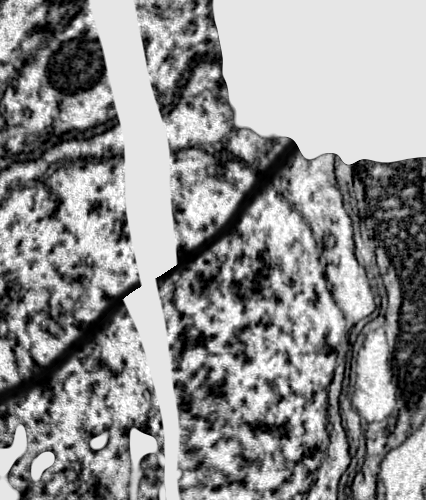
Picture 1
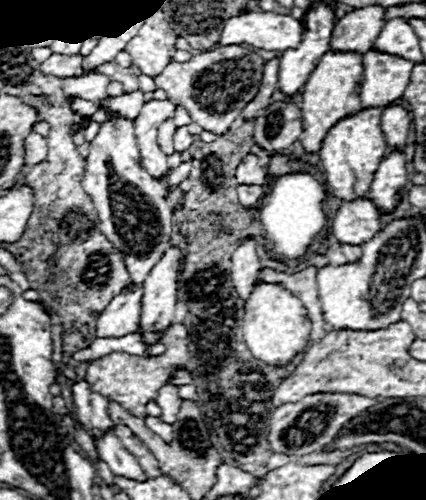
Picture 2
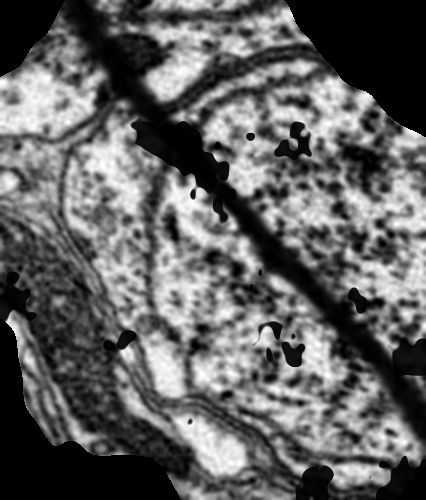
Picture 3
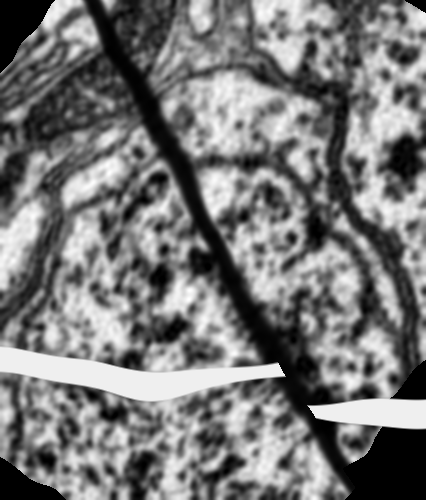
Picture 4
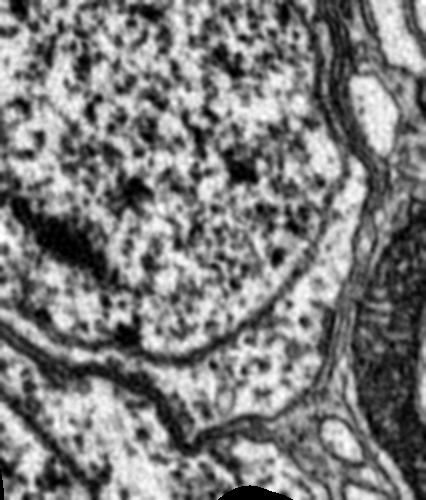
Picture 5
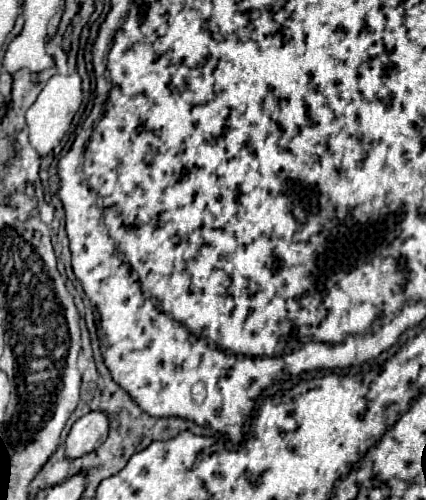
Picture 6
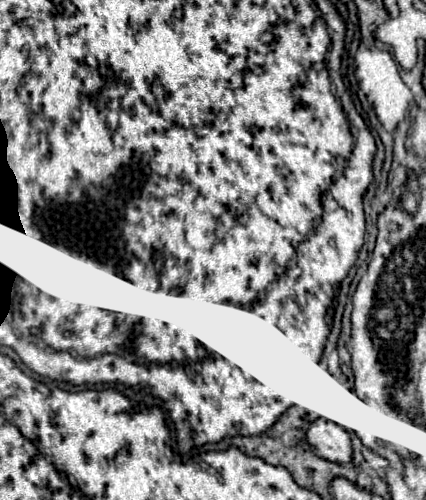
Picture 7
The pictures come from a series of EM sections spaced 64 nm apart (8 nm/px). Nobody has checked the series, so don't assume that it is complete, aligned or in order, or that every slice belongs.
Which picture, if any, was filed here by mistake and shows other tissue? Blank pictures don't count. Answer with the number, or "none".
2

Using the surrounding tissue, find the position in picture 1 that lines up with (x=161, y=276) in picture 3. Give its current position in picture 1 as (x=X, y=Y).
(x=284, y=214)

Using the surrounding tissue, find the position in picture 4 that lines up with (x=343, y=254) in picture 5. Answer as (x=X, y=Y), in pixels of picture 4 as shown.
(x=135, y=140)

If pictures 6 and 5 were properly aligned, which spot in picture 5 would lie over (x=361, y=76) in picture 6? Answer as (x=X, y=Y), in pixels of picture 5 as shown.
(x=64, y=76)

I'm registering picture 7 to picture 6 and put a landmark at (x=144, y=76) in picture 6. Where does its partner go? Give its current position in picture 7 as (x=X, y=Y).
(x=289, y=60)

